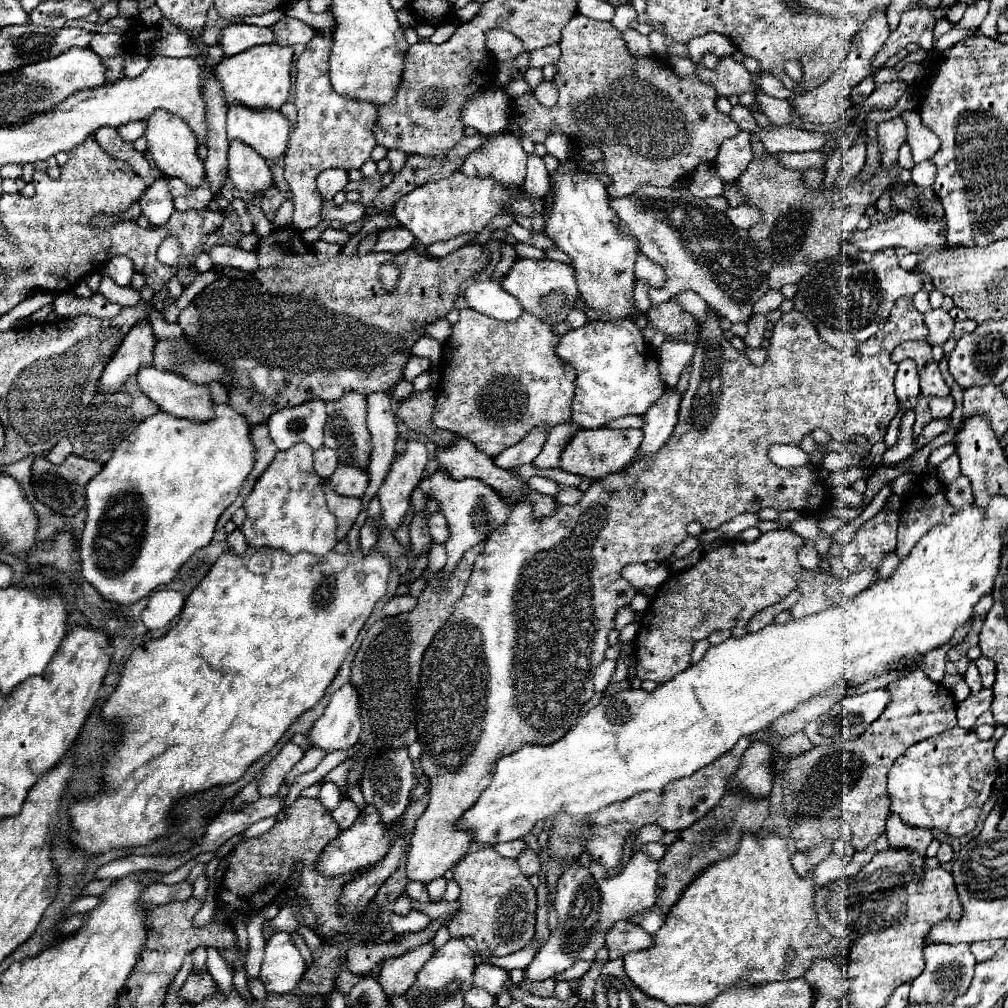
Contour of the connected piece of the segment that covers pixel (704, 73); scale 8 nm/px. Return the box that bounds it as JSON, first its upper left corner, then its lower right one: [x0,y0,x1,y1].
[696,57,758,95]

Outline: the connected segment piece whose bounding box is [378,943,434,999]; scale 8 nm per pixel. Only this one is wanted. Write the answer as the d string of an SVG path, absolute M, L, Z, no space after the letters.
M426 943L426 947L418 947L402 957L394 957L382 963L378 983L382 985L386 997L390 999L392 995L404 995L414 985L418 969L430 959L432 953L432 943Z

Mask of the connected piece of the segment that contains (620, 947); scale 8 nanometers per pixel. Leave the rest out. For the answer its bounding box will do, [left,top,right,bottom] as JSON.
[606,923,654,959]

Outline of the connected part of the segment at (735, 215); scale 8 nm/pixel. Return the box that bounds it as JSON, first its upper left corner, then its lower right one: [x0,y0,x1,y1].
[726,205,762,229]

